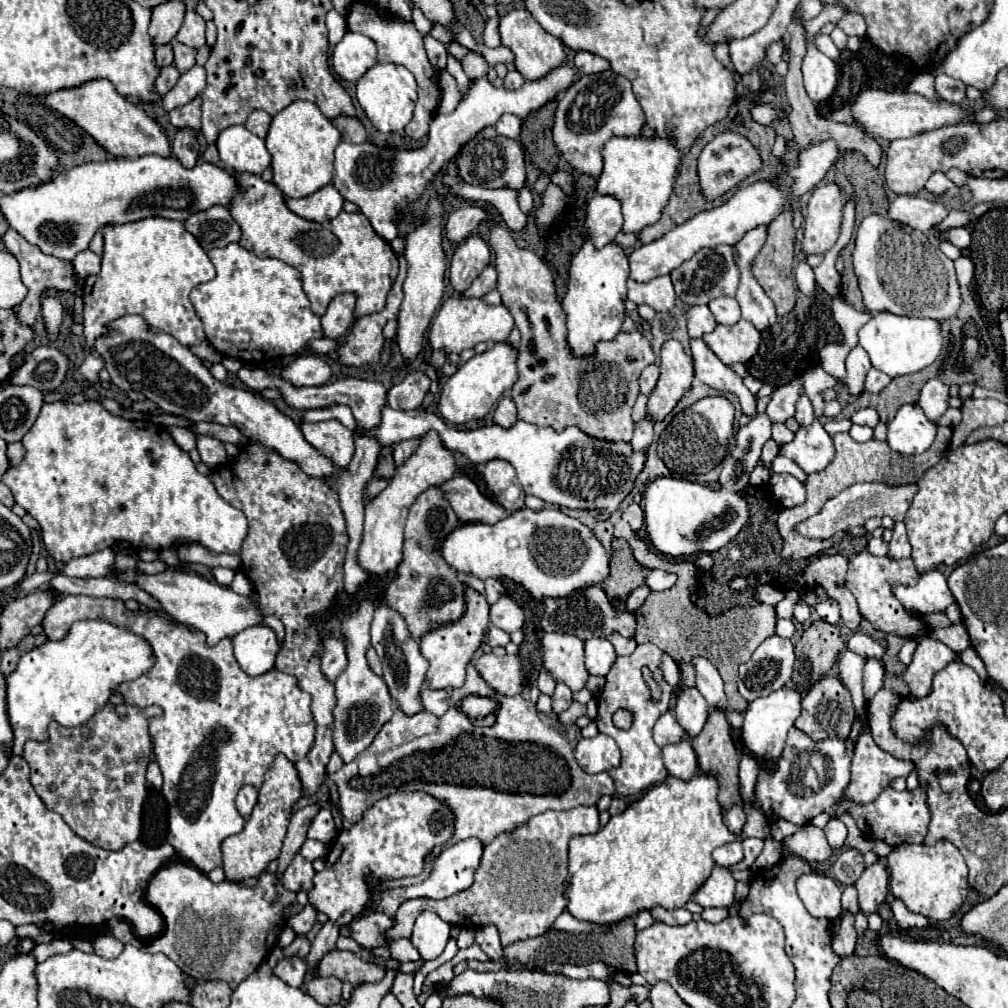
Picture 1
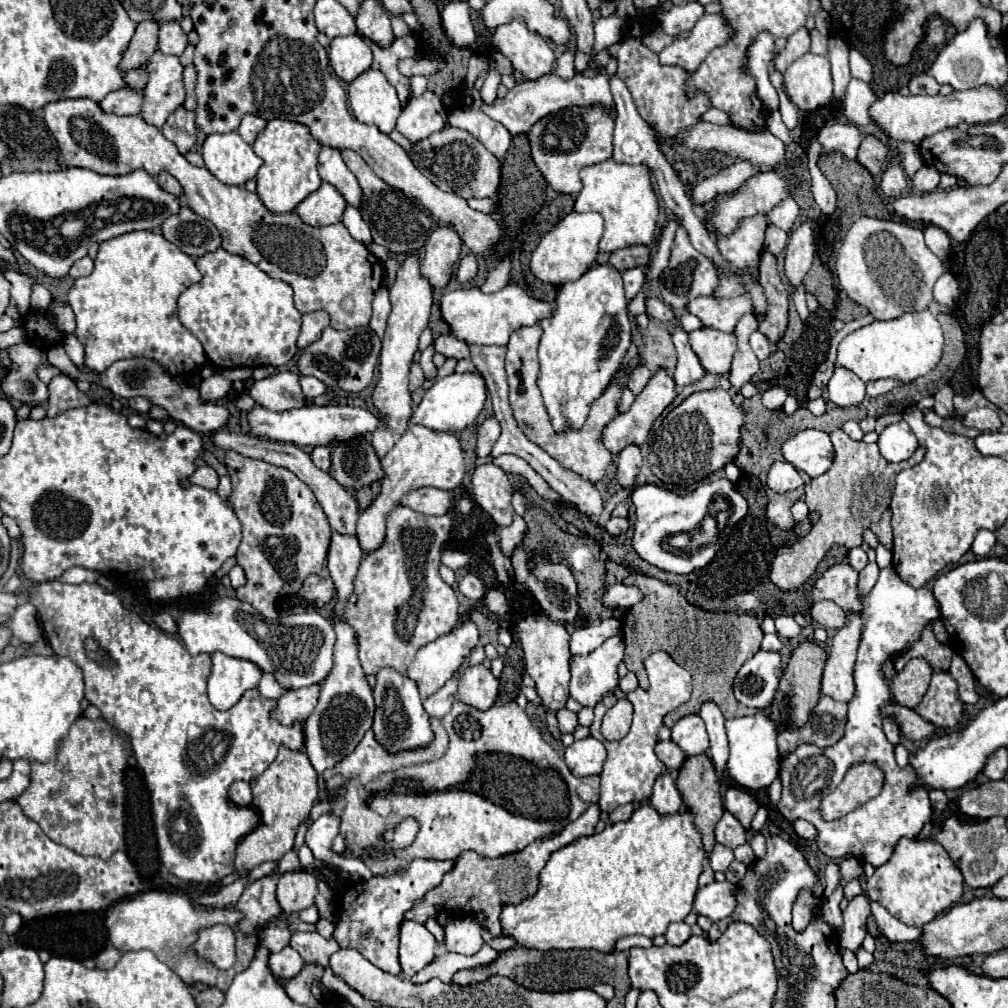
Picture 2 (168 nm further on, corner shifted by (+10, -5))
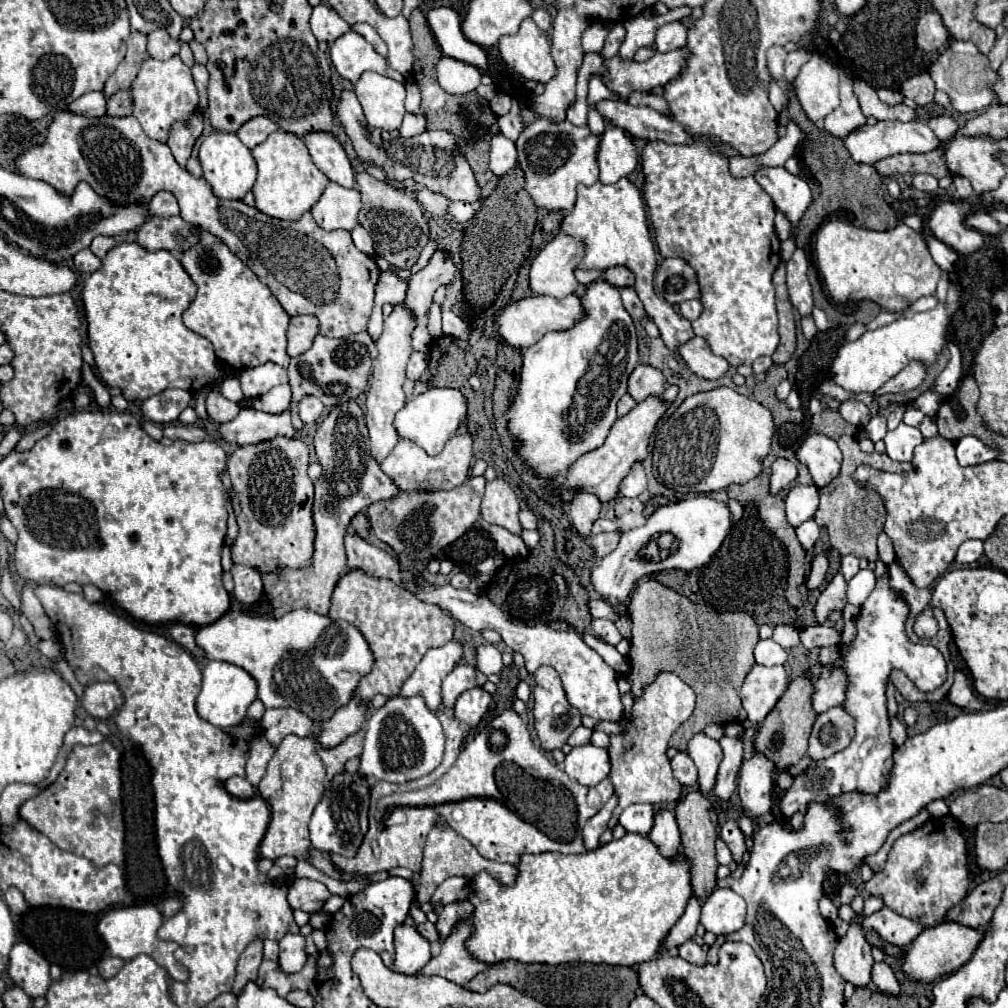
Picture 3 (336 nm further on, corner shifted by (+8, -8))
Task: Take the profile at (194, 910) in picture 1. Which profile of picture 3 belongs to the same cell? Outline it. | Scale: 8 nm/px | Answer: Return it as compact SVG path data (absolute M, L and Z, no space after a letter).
M142 905L142 907L114 907L110 909L100 921L98 921L98 933L104 939L110 955L120 957L124 961L130 961L138 955L152 957L160 967L168 971L168 975L176 981L188 981L186 967L180 967L180 963L174 957L176 943L168 943L162 939L156 939L156 931L162 923L162 913L154 905Z

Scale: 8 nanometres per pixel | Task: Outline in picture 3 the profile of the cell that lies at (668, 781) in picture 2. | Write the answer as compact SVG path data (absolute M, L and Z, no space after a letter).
M670 809L658 811L648 839L658 847L662 857L674 859L678 855L678 851L680 851L680 831L676 827L676 819L674 819L674 813Z

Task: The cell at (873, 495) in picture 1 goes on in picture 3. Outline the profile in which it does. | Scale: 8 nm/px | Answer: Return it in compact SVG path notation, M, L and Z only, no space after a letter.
M880 535L878 537L878 553L880 553L880 559L888 565L888 563L892 563L892 559L896 557L894 555L894 547L892 547L892 541L888 539L888 535Z

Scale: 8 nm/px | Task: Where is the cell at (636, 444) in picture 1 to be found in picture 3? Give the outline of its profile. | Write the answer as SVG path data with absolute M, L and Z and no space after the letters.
M636 463L636 467L622 479L618 493L622 497L638 497L644 491L646 491L646 473L644 473L644 467Z

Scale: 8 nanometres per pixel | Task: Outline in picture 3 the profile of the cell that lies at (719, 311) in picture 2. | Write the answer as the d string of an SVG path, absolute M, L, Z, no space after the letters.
M698 299L682 301L682 303L678 305L678 309L680 309L680 315L682 315L682 317L686 317L688 321L694 321L694 319L698 319L698 315L702 313L702 303L700 303Z

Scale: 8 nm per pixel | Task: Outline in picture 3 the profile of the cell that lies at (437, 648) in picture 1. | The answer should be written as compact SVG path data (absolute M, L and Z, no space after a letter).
M450 641L444 647L428 649L414 673L404 681L400 695L412 697L422 695L428 709L438 711L442 705L442 693L440 683L452 671L452 667L462 659L462 643Z

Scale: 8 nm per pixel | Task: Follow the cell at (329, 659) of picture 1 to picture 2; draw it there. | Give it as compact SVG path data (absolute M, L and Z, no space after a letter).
M312 684L308 688L298 688L298 690L288 690L284 696L278 698L278 706L272 712L272 716L282 722L282 724L292 724L292 722L302 722L310 716L314 706L318 704L322 684Z

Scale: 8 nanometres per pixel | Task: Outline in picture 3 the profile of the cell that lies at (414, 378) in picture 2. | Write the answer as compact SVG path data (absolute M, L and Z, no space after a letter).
M414 351L410 361L408 361L408 371L406 371L406 377L412 379L412 381L418 381L422 377L422 373L428 369L428 353L422 353L422 351Z

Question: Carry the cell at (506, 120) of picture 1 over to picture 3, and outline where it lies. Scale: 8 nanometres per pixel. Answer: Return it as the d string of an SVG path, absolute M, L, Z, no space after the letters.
M494 135L490 145L492 145L490 171L496 177L508 175L516 167L516 145L514 145L514 141L506 139L504 135Z

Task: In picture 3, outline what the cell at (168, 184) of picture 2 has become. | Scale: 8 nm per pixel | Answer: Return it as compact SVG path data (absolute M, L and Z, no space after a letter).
M166 191L156 193L156 197L148 205L148 211L154 217L174 217L174 215L180 213L178 203L176 203L176 197L174 195L168 195Z

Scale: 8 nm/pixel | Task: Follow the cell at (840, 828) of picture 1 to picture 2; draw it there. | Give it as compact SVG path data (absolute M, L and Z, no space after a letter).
M796 820L796 822L794 822L794 832L796 832L800 838L804 838L804 840L816 840L816 836L818 836L816 828L814 828L810 822L806 822L806 820Z

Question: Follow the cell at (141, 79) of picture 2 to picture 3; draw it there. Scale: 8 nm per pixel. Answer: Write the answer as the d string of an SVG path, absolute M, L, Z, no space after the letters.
M118 91L108 99L108 113L110 117L126 117L132 113L132 99L130 91Z

